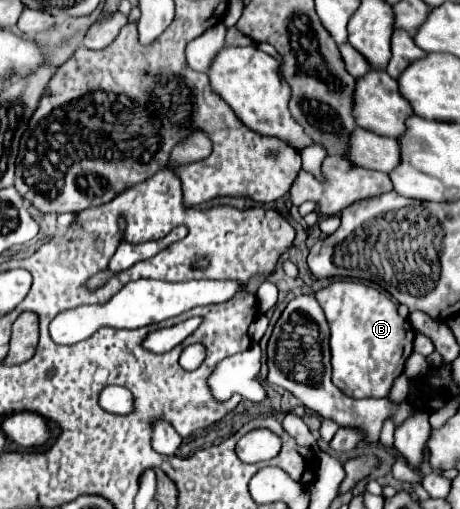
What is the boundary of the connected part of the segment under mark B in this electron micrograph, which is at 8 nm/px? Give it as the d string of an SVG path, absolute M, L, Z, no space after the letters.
M337 279L315 292L315 298L331 326L333 382L351 398L387 398L413 352L415 332L409 320L399 316L389 296L360 280Z

